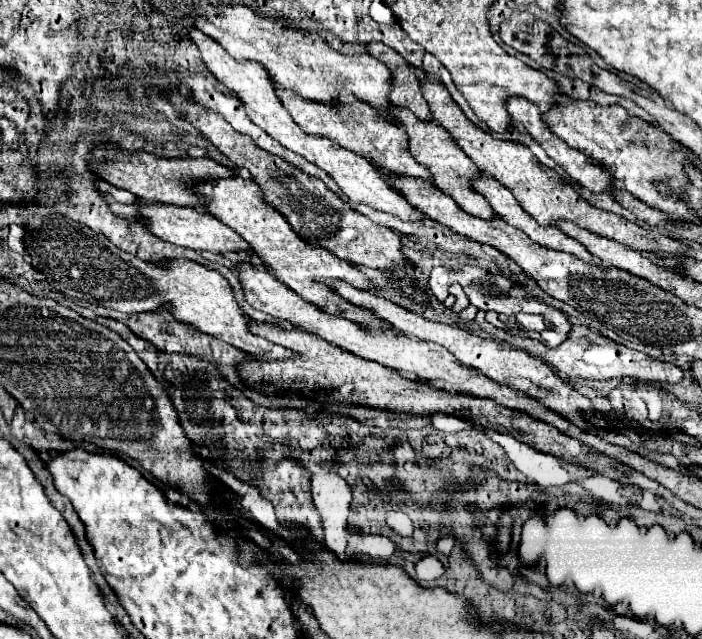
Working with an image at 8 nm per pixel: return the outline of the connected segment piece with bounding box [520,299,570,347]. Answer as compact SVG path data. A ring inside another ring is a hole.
M534 299L520 301L520 311L522 309L526 309L528 313L536 311L538 315L542 315L546 319L546 329L544 331L540 331L540 333L526 333L526 337L532 337L532 339L544 343L546 347L556 347L556 345L560 345L566 339L566 335L570 331L570 323L568 323L568 319L566 319L566 315L562 311L552 309L550 305L538 303Z

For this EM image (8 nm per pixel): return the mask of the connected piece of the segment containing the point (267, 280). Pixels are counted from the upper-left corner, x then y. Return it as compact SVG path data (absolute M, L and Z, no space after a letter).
M238 263L238 279L244 287L244 293L246 293L246 301L254 307L254 309L260 309L276 319L282 319L282 321L288 321L292 323L294 327L298 329L304 329L308 333L316 333L318 337L350 351L350 353L356 353L368 361L376 361L380 365L386 365L390 369L396 369L398 373L402 373L404 377L408 379L418 379L418 381L424 381L428 385L436 385L436 387L442 387L446 391L452 391L452 393L464 393L464 395L474 395L474 397L488 397L492 401L496 401L498 405L504 405L504 407L510 407L510 409L520 409L536 419L542 419L542 421L548 421L552 425L556 425L560 431L572 435L572 437L580 437L580 433L586 429L580 429L576 425L570 425L568 421L564 421L560 415L552 413L550 409L546 409L544 405L536 403L530 395L522 393L522 391L516 391L508 385L502 385L498 381L492 381L490 377L484 377L482 373L476 373L476 369L468 369L468 365L460 365L460 361L456 361L456 357L452 357L452 353L448 353L444 347L436 345L436 343L428 343L428 341L416 341L416 339L410 339L402 333L392 333L392 331L368 331L344 317L332 317L332 315L326 315L322 313L320 309L316 309L314 305L306 303L302 297L298 297L292 289L288 289L284 283L280 283L272 273L268 271L256 271L252 269L250 265L244 265L244 263Z

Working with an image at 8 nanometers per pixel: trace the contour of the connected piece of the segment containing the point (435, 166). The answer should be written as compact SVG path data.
M392 107L390 113L400 121L402 127L406 127L408 137L410 137L410 153L414 155L414 159L422 165L426 165L436 181L436 187L440 187L446 195L450 195L466 213L472 213L480 219L492 219L496 217L496 213L492 213L488 201L484 201L484 197L480 197L480 193L472 191L472 177L482 177L480 169L476 169L476 165L472 165L470 157L464 155L464 151L460 147L456 147L456 141L452 141L452 135L442 127L436 125L432 121L420 121L412 111L404 109L404 107Z

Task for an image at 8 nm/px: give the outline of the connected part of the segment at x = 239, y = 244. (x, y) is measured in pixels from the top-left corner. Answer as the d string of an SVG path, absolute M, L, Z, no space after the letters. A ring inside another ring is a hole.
M140 201L138 207L140 207L140 213L148 219L150 233L154 233L156 237L160 237L164 241L170 241L174 245L188 247L188 249L204 249L204 251L210 251L210 253L244 251L248 255L254 255L252 247L238 233L234 233L234 229L228 229L222 221L218 221L210 213L202 213L200 209L192 209L192 207L150 205L150 203L144 203L144 201Z

